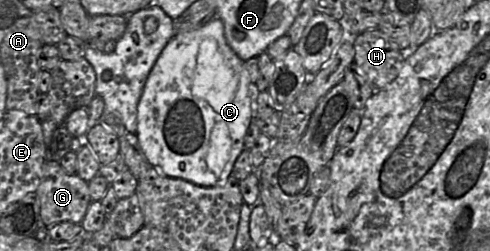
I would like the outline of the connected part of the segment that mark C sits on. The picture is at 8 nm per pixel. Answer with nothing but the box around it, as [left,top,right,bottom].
[137,17,252,187]

